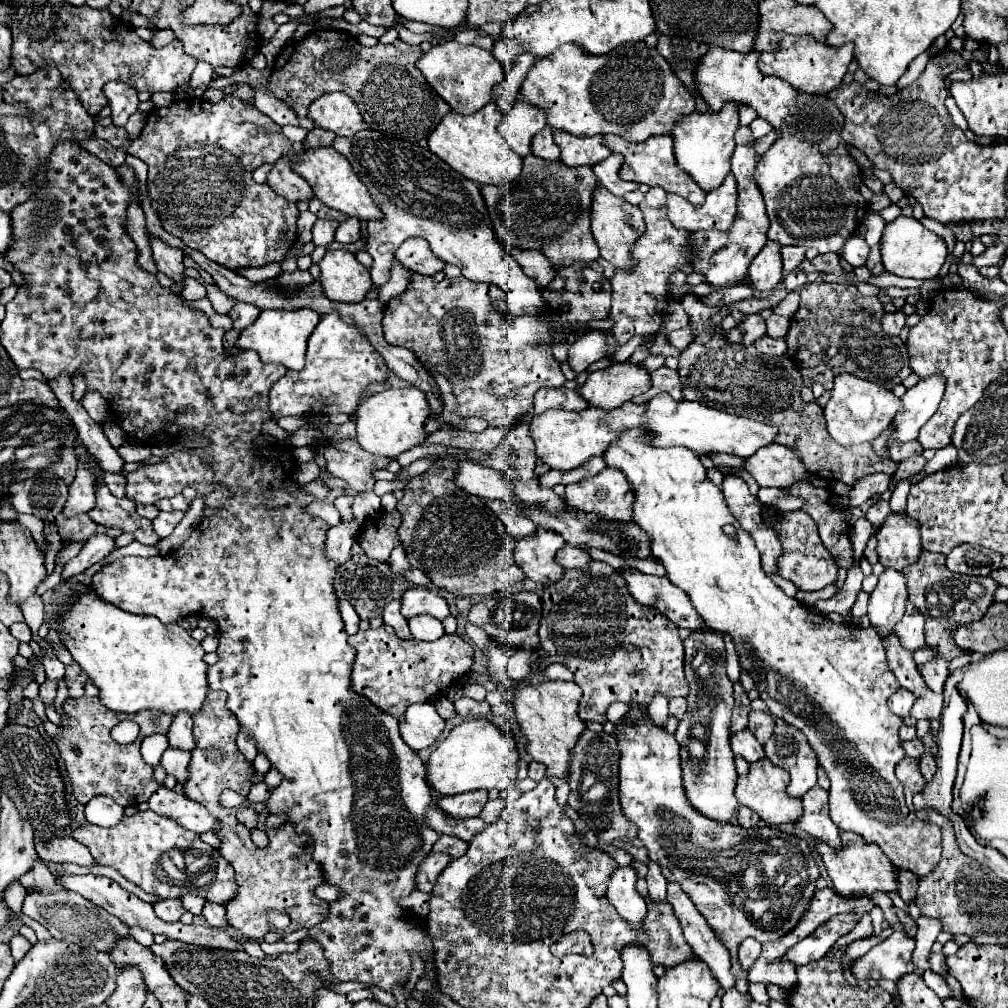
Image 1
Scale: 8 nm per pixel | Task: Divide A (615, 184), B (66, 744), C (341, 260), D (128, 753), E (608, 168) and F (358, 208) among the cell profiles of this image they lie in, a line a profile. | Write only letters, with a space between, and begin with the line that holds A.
A E
B D
C
F

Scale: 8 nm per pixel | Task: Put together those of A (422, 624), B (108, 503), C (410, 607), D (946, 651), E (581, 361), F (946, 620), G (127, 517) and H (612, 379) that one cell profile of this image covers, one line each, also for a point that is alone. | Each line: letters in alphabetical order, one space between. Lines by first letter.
A
B G
C
D F
E
H

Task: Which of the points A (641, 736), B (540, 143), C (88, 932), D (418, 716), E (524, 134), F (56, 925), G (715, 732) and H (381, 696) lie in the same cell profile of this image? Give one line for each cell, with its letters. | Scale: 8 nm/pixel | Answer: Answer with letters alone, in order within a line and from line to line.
A
B
C F
D
E
G
H

